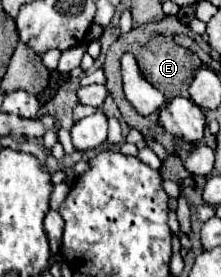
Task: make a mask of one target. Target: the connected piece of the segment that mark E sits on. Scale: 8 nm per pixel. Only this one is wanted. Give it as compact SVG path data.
M142 26L142 28L132 28L132 32L128 32L128 34L122 34L122 36L110 46L110 50L108 50L108 54L106 54L106 62L104 62L106 88L108 88L108 91L114 98L114 102L116 102L119 107L122 113L122 120L124 120L130 128L136 128L136 130L140 130L142 134L148 134L148 136L156 138L156 140L164 146L164 150L166 150L166 160L164 160L162 166L160 166L160 174L162 174L166 180L180 182L180 180L187 178L190 174L188 170L184 168L184 162L180 160L180 156L174 156L174 138L172 138L170 134L166 134L166 132L156 124L156 116L158 116L158 114L140 116L125 98L121 81L120 60L118 60L124 52L132 52L132 54L134 54L134 58L136 58L136 62L138 62L138 66L140 66L142 76L144 76L152 86L156 86L156 88L164 94L166 102L170 102L170 100L176 98L176 96L184 96L184 98L189 99L188 84L190 84L194 72L202 66L202 60L200 60L192 50L188 50L188 48L176 44L172 38L168 38L168 36L164 36L164 34L154 34L154 32L150 30L150 26Z

